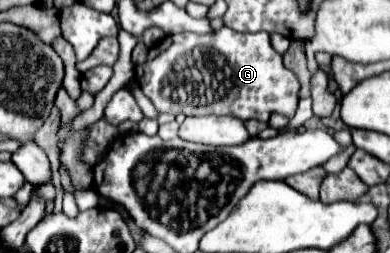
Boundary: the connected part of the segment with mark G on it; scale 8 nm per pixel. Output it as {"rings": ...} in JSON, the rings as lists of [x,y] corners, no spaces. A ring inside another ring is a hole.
{"rings":[[[227,26],[211,36],[185,32],[163,38],[149,50],[147,60],[135,68],[135,76],[143,94],[159,112],[231,114],[239,120],[257,118],[261,122],[269,122],[271,114],[293,118],[301,88],[297,76],[283,66],[281,54],[273,50],[267,32],[239,34]],[[195,48],[205,48],[205,60],[181,60],[191,56]]]}

